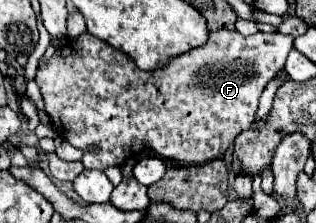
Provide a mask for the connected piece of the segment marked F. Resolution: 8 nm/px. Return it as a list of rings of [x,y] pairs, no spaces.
[[[215,31],[215,33],[211,33],[209,43],[205,43],[205,47],[197,47],[197,49],[193,49],[193,51],[181,55],[181,57],[171,59],[171,63],[167,67],[163,67],[163,69],[157,69],[157,71],[141,71],[129,57],[125,57],[125,53],[121,53],[121,51],[109,47],[107,43],[91,37],[89,33],[85,33],[77,41],[71,41],[63,49],[55,51],[55,55],[51,57],[51,61],[47,65],[43,65],[43,67],[37,69],[35,81],[41,87],[45,111],[51,117],[51,125],[59,131],[59,135],[65,141],[69,141],[73,147],[77,147],[77,149],[83,151],[83,161],[81,163],[85,165],[85,169],[99,169],[99,171],[103,171],[107,167],[121,165],[129,157],[129,153],[137,153],[141,149],[153,149],[163,159],[173,159],[173,161],[181,161],[181,163],[189,163],[189,165],[191,163],[201,165],[201,163],[207,163],[207,161],[213,161],[213,159],[221,157],[229,149],[229,145],[235,141],[235,137],[253,123],[255,113],[257,113],[257,105],[259,105],[259,97],[261,97],[265,85],[283,69],[285,59],[287,59],[287,53],[291,49],[293,49],[293,37],[283,35],[279,31],[275,31],[275,33],[255,33],[255,35],[249,35],[249,37],[237,35],[235,31]]]

